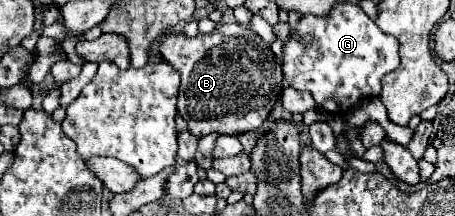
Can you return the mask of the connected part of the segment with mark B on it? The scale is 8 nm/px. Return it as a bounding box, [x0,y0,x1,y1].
[160,24,282,138]

